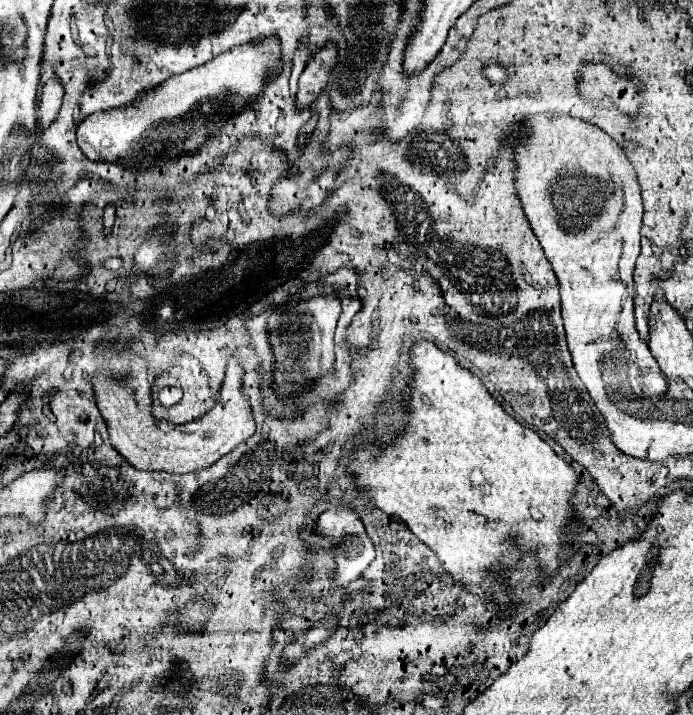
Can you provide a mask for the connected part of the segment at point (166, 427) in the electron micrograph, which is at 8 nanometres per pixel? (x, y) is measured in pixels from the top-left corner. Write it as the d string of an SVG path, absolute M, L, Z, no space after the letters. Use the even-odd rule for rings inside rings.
M141 356L133 358L133 372L127 382L119 384L109 370L99 368L93 376L93 386L95 386L97 406L109 426L111 444L127 458L127 462L133 468L183 474L211 466L223 454L231 452L237 444L245 442L249 436L255 434L251 408L241 394L241 378L243 370L237 358L229 358L219 400L203 418L187 424L163 422L151 414L151 382L147 378L147 366Z

